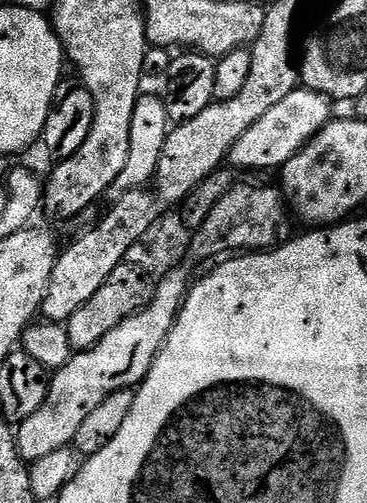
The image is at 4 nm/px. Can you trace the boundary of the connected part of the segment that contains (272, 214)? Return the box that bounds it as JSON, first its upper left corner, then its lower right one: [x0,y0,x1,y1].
[16,182,294,462]

